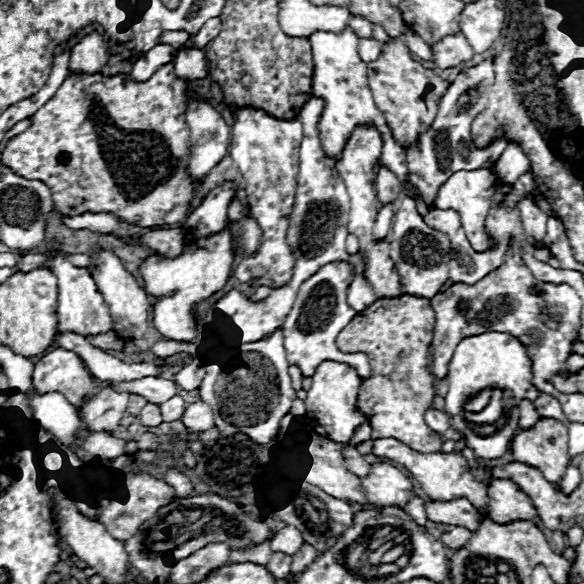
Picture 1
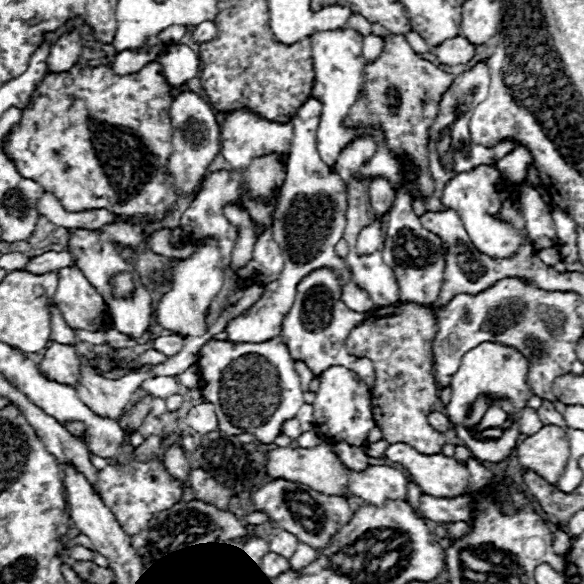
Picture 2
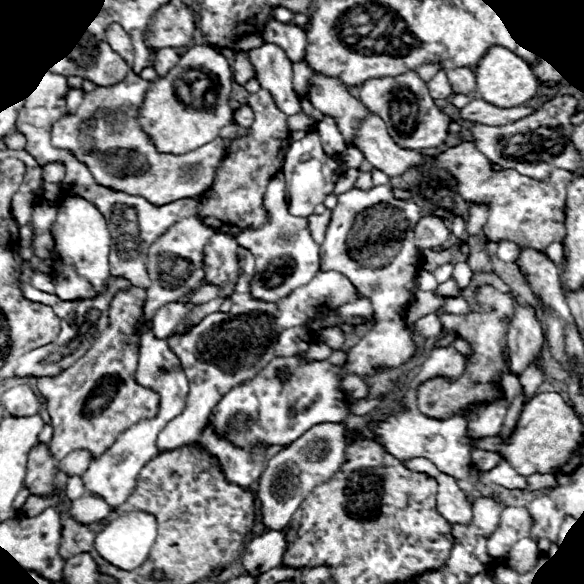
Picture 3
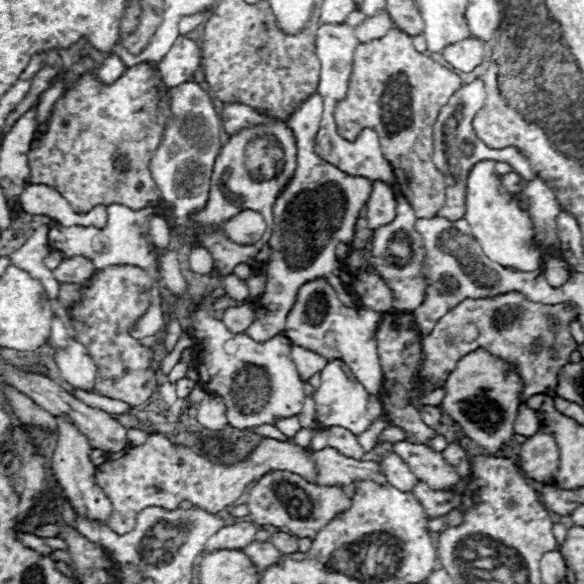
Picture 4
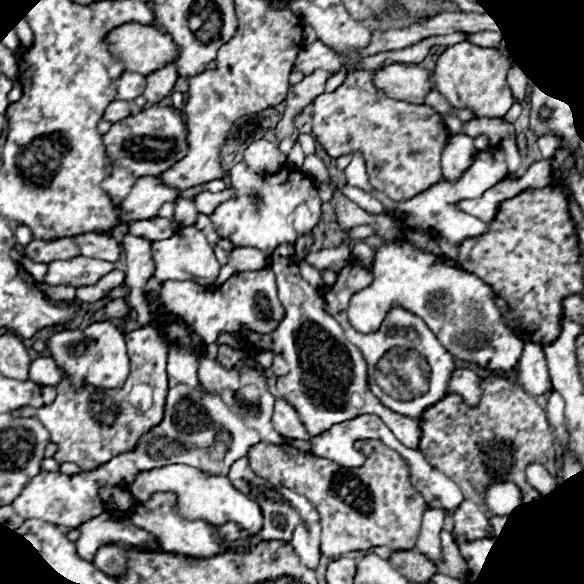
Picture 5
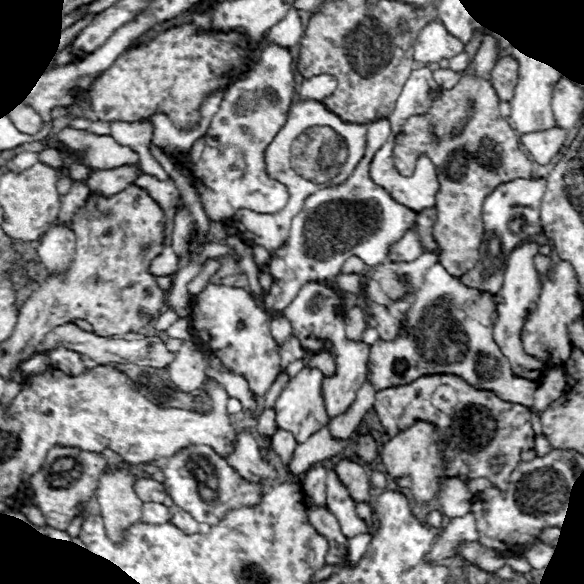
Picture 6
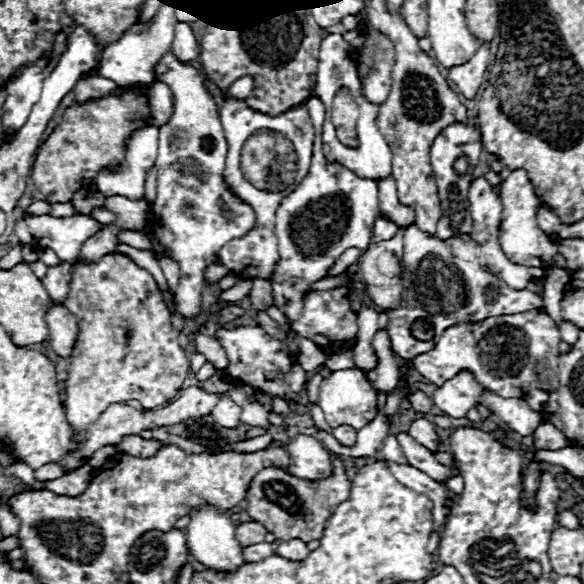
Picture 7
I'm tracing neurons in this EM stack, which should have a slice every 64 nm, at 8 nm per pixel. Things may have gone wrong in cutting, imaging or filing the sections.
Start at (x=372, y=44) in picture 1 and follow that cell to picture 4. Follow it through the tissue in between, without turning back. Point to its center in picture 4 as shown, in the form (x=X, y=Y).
(x=374, y=28)

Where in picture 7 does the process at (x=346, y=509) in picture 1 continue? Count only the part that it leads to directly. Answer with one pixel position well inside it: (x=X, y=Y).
(x=291, y=509)

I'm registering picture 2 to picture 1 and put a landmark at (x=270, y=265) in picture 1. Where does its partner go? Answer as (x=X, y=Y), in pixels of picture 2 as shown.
(x=262, y=263)

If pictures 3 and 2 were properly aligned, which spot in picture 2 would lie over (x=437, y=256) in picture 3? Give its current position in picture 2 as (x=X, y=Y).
(x=190, y=401)

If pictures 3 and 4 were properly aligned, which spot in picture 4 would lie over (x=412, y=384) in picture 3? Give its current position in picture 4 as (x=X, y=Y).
(x=153, y=287)

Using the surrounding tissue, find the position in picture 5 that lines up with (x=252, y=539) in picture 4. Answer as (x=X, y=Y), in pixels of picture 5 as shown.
(x=142, y=90)

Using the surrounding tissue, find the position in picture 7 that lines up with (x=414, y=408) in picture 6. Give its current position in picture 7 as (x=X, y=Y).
(x=449, y=356)

